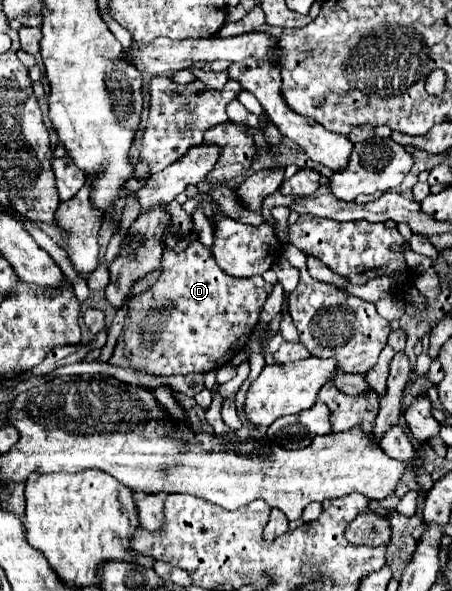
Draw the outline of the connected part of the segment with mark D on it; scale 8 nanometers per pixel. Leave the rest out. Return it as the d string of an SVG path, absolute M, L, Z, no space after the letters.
M201 242L189 244L183 252L165 248L161 266L163 274L159 276L159 280L145 294L133 296L129 300L125 328L119 336L119 342L109 362L155 376L187 376L195 372L211 372L231 362L231 358L247 346L253 328L259 320L263 302L267 294L273 290L273 286L267 284L261 276L255 276L251 280L239 280L223 274L221 268L215 264L215 258L211 256L211 250Z

